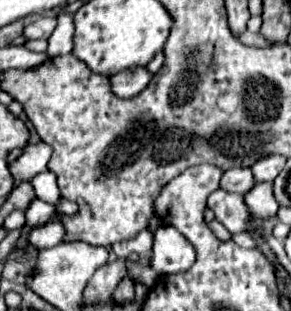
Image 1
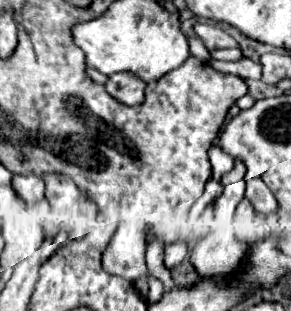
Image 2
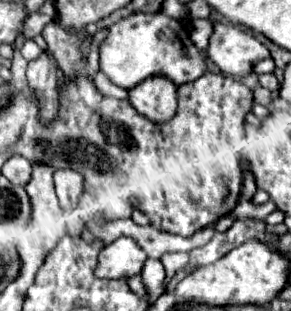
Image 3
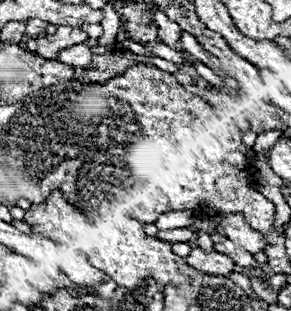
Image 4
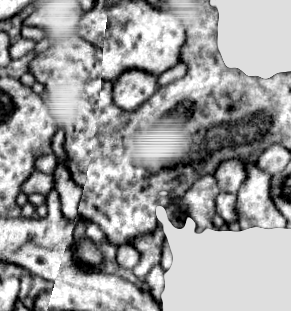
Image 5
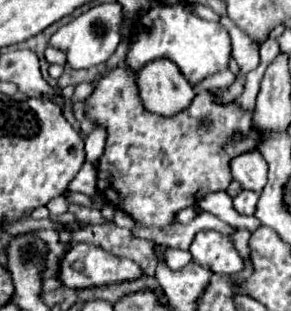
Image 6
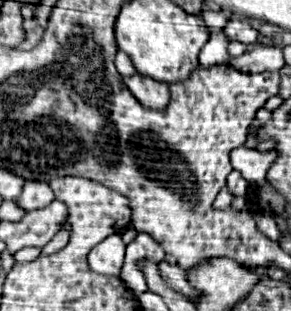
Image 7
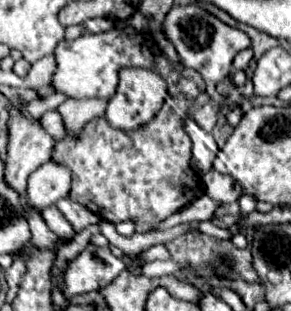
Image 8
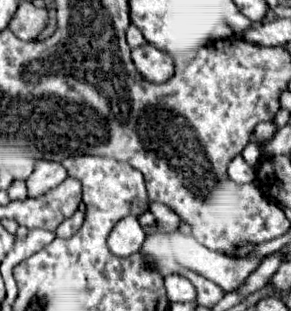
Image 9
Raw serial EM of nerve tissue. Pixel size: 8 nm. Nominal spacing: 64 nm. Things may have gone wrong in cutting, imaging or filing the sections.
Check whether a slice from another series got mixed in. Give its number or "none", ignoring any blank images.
4

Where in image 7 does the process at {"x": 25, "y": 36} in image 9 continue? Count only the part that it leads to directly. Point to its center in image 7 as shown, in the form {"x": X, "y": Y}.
{"x": 9, "y": 33}

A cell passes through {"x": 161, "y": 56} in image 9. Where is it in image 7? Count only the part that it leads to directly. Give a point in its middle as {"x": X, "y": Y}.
{"x": 150, "y": 93}

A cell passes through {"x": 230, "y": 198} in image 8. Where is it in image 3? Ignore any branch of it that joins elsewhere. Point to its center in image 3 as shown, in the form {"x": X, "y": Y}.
{"x": 248, "y": 183}

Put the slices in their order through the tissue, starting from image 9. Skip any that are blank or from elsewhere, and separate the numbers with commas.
9, 7, 1, 2, 5, 3, 6, 8

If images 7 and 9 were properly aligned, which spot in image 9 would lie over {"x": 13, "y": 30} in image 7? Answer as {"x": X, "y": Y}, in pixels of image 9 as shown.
{"x": 22, "y": 17}

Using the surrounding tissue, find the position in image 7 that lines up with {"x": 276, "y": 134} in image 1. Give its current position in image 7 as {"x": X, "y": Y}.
{"x": 0, "y": 136}

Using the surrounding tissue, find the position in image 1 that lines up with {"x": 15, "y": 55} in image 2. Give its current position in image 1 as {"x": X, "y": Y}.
{"x": 231, "y": 43}

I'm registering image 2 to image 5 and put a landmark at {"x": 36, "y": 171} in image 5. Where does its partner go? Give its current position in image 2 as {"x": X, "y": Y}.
{"x": 257, "y": 182}

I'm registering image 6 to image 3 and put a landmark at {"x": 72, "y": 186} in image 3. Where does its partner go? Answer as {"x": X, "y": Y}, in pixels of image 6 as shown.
{"x": 248, "y": 174}

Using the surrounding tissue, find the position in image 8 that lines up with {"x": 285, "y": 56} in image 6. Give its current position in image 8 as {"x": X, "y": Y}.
{"x": 8, "y": 77}

